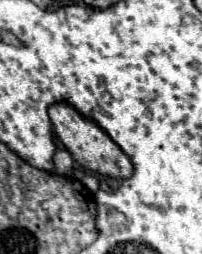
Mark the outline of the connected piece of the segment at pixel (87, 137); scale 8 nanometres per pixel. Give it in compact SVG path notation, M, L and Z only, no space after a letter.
M53 103L47 113L49 113L55 135L59 137L59 141L67 147L67 151L77 159L77 163L83 169L101 173L101 175L109 175L115 179L125 179L133 173L133 165L127 159L127 155L121 151L121 147L95 121L83 117L75 107L67 103Z

